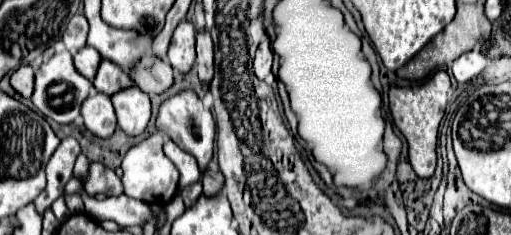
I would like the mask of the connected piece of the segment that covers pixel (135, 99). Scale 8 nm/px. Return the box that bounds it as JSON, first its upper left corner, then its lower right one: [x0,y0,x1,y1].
[111,87,151,137]

